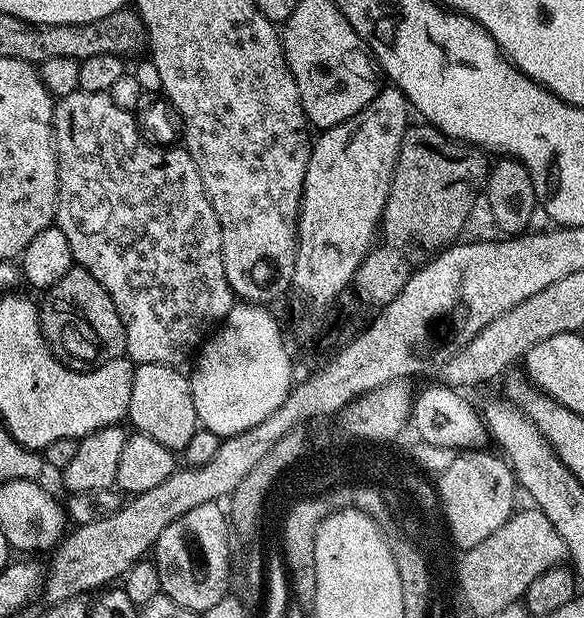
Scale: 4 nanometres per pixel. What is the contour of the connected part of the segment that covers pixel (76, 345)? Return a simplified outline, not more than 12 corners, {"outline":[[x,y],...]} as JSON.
{"outline":[[66,271],[42,325],[76,361],[119,361],[120,310],[90,271]]}

